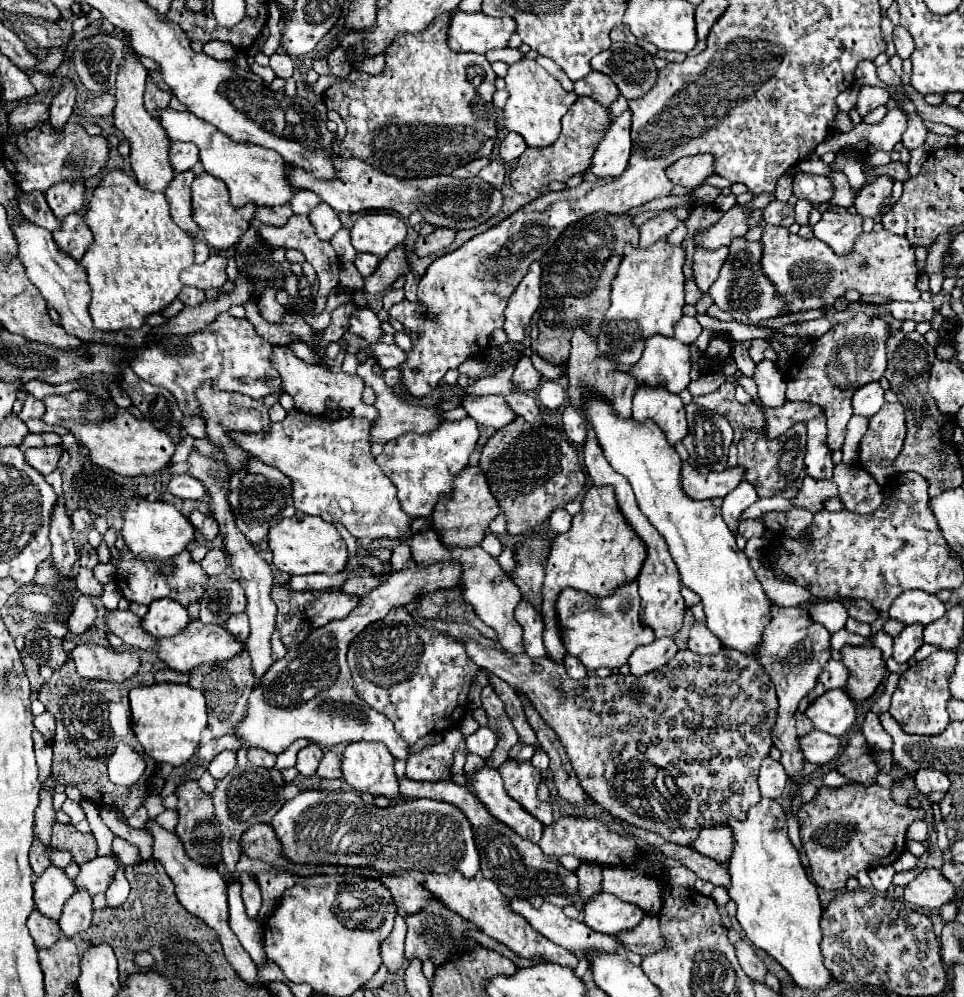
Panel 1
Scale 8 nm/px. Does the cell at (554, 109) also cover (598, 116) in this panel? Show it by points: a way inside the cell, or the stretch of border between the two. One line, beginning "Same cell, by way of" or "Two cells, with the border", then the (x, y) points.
Two cells, with the border (528, 148), (547, 148), (557, 141), (562, 131), (562, 118), (569, 110), (569, 107), (577, 101), (578, 96)

